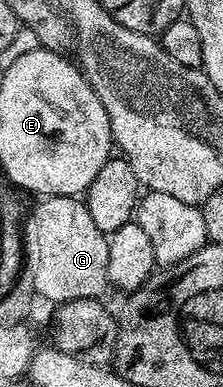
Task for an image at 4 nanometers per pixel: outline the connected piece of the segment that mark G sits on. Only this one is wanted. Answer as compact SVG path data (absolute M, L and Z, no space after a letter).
M52 195L39 201L35 208L30 208L29 214L25 219L25 226L23 227L23 241L25 244L25 275L26 278L31 278L31 287L43 299L48 299L51 305L58 305L60 303L68 303L74 299L94 299L102 296L103 290L108 290L109 284L107 281L107 270L109 269L109 245L107 240L109 238L108 232L97 229L97 224L94 223L93 217L89 217L89 209L86 202L80 201L78 198L70 195Z

